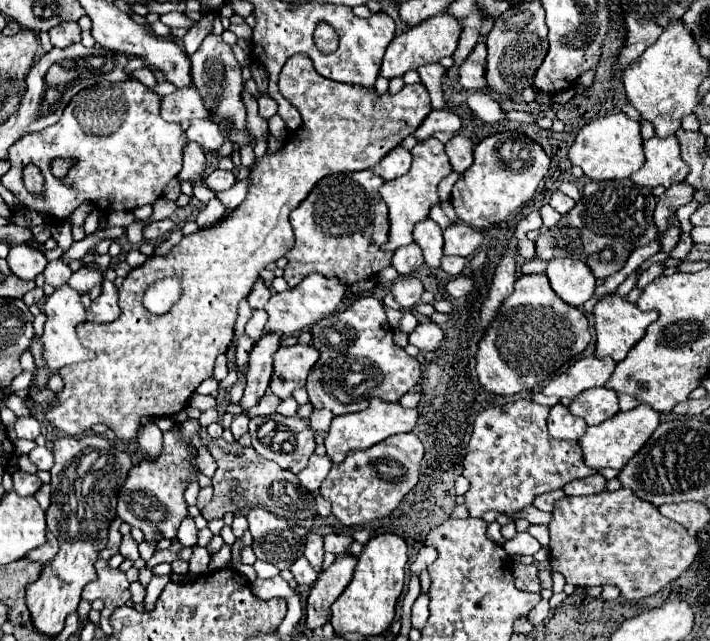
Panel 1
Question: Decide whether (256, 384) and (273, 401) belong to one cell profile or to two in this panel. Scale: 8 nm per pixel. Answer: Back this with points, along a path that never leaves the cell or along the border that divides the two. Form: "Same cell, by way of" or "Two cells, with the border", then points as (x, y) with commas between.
Two cells, with the border (246, 413), (250, 408), (257, 406), (261, 398), (269, 391)

